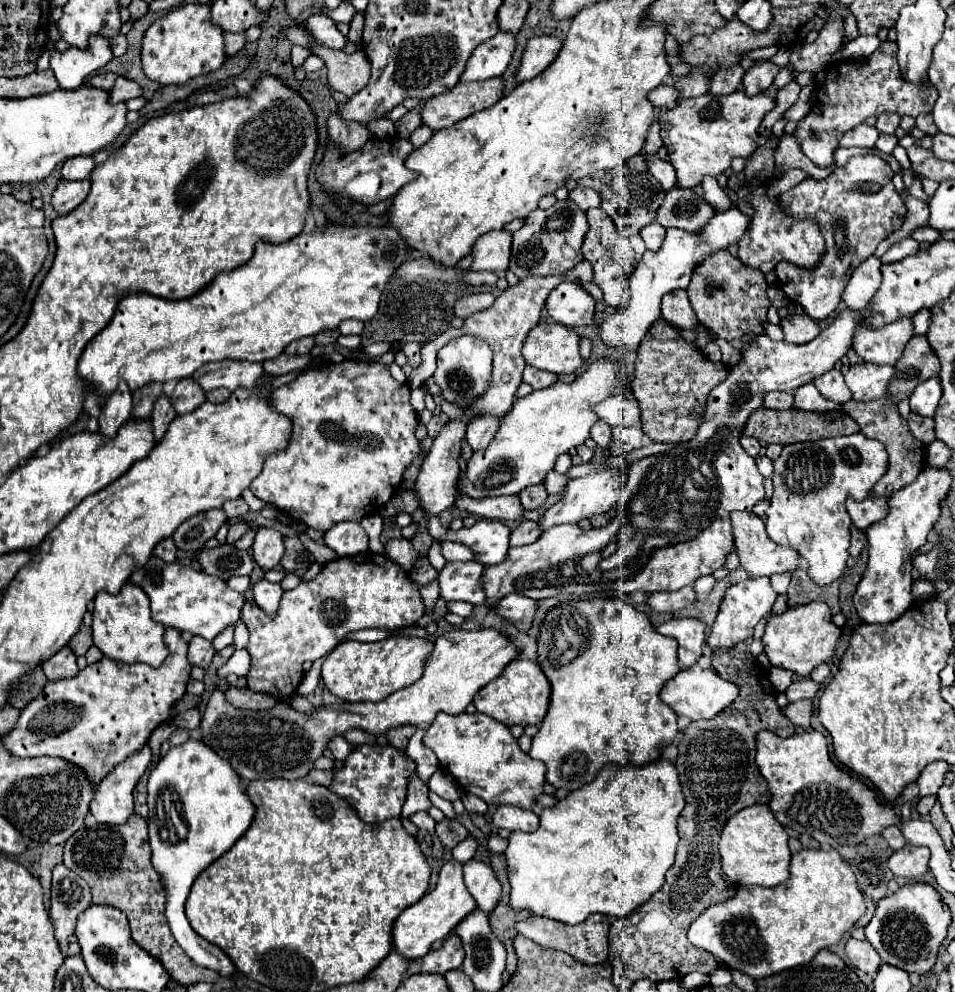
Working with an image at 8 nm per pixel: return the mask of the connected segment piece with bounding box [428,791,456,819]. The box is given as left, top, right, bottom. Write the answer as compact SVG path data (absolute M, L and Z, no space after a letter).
M429 791L428 796L432 805L442 810L447 818L456 819L456 814L454 812L453 805L450 801L442 799L437 794L431 791Z

